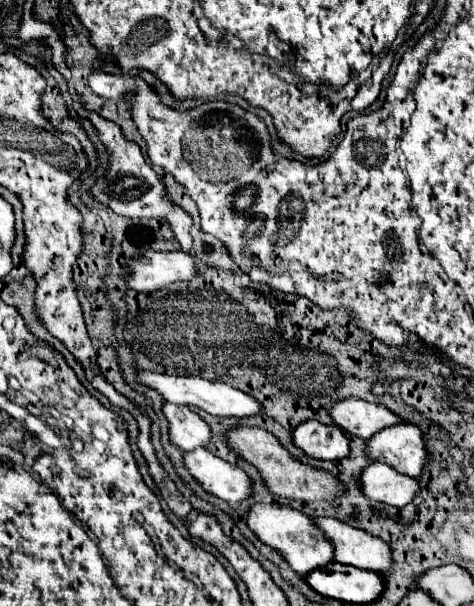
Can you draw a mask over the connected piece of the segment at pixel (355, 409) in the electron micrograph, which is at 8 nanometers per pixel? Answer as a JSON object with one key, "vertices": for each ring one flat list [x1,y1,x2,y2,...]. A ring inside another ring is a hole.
{"vertices":[[355,397,335,403,329,415,341,429,359,439,369,439,373,437,373,433,379,433,381,429,403,423,403,419,393,411,389,411,387,407]]}

